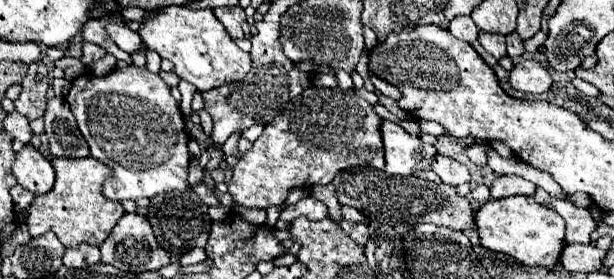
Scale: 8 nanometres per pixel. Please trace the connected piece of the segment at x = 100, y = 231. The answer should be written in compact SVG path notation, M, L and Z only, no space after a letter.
M55 157L51 163L55 169L55 185L49 193L35 195L33 203L29 205L27 209L29 235L39 237L47 231L53 231L65 247L77 247L81 243L99 245L103 239L107 239L111 227L115 227L115 223L125 215L119 201L107 201L105 195L101 195L101 185L105 177L111 175L111 169L93 157L85 159Z

